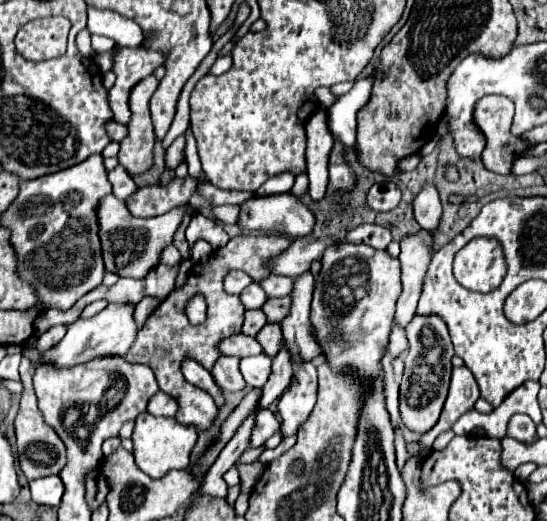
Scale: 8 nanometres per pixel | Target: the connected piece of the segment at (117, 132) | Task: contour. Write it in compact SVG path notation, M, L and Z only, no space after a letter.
M108 120L108 122L106 122L106 132L108 132L108 136L110 136L112 140L120 142L120 140L126 136L126 126L124 126L124 124L118 124L116 120Z

